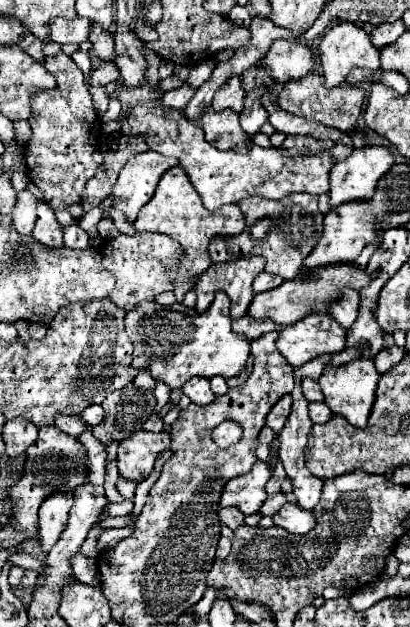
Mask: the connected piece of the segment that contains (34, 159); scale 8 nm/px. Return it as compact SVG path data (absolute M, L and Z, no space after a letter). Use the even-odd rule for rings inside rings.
M49 56L45 68L55 76L57 86L37 92L31 100L33 114L29 116L29 124L33 136L25 146L27 174L53 210L69 210L73 204L83 204L85 184L97 172L93 152L101 142L101 122L93 108L85 78L71 56ZM91 136L97 144L91 144Z

